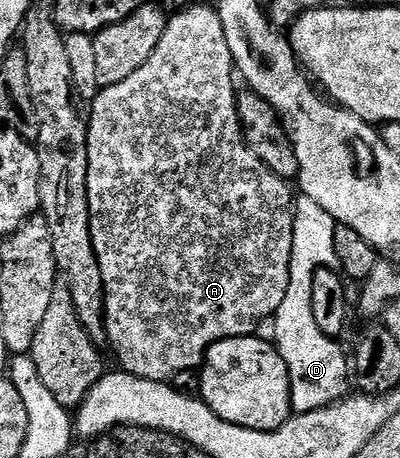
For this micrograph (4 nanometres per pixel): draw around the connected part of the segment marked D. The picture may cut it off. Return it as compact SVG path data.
M303 195L296 197L293 205L293 249L291 250L291 262L289 263L289 281L287 282L287 294L283 294L283 302L279 302L279 310L273 316L275 322L275 343L279 354L283 358L283 362L287 366L289 371L289 401L293 404L293 412L300 414L302 412L314 412L320 408L328 408L337 403L338 400L342 399L346 395L347 389L351 384L351 364L347 359L345 360L345 352L337 345L338 341L334 337L327 336L319 330L319 326L315 326L315 313L311 310L311 282L315 278L317 269L322 266L333 266L336 265L337 259L335 258L335 230L337 229L338 223L336 220L331 218L331 214L327 214L327 210L323 210L323 206L319 206L319 202L314 202L313 199L307 198Z

